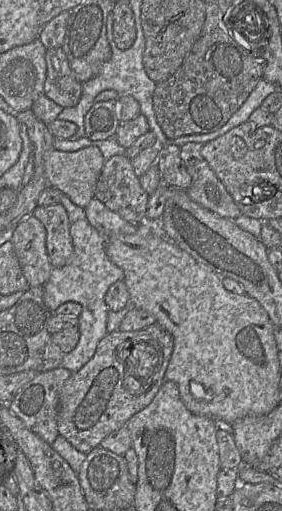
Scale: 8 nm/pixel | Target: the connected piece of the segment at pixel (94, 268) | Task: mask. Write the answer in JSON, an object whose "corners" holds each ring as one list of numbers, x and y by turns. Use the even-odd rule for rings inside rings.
{"corners":[[87,219,71,224,70,235,73,254,63,267,53,267,49,280,43,286,43,300,52,313,63,303,70,301,79,303,82,307,78,316,79,341,71,352,64,354,61,362,61,367,77,372,94,356,98,343,108,333,109,308,105,295,112,284,123,280,124,272,109,259,106,253,106,238,92,227]]}

